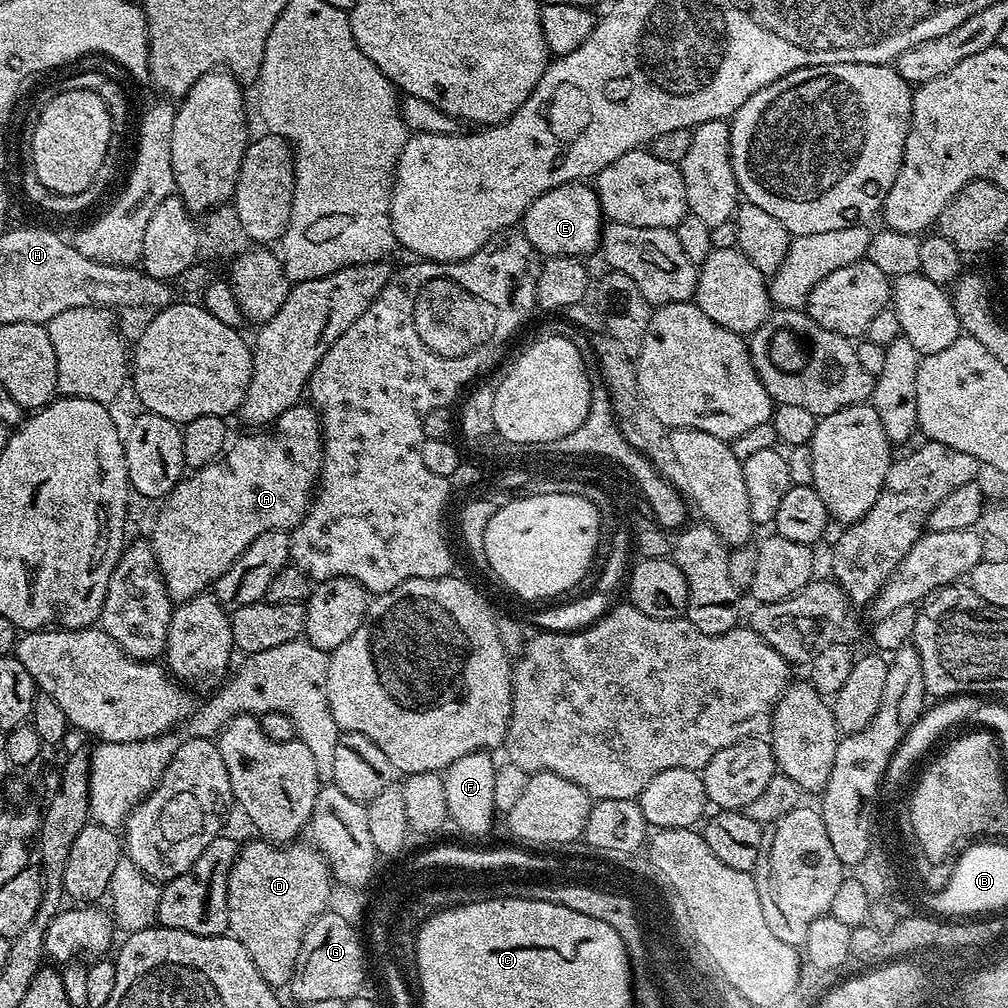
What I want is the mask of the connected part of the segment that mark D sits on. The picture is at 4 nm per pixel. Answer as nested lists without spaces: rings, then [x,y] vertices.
[[[255,838],[241,847],[236,855],[234,866],[228,879],[228,932],[242,946],[246,946],[246,954],[258,966],[258,974],[273,989],[291,985],[292,975],[298,964],[298,950],[302,950],[302,938],[306,938],[306,930],[329,907],[328,899],[334,889],[332,873],[327,860],[319,848],[311,843],[289,842],[273,844],[263,838]]]

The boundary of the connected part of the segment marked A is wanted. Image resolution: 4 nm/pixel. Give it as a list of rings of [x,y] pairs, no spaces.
[[[307,403],[295,404],[293,408],[286,410],[286,414],[280,416],[272,431],[276,432],[269,436],[242,437],[236,445],[233,443],[223,453],[221,459],[185,475],[159,505],[160,513],[156,516],[150,543],[164,585],[173,601],[183,602],[207,593],[216,580],[222,578],[222,574],[226,574],[230,566],[234,566],[242,550],[246,550],[246,546],[250,546],[250,542],[254,542],[258,534],[291,530],[308,512],[324,461],[320,413]]]

